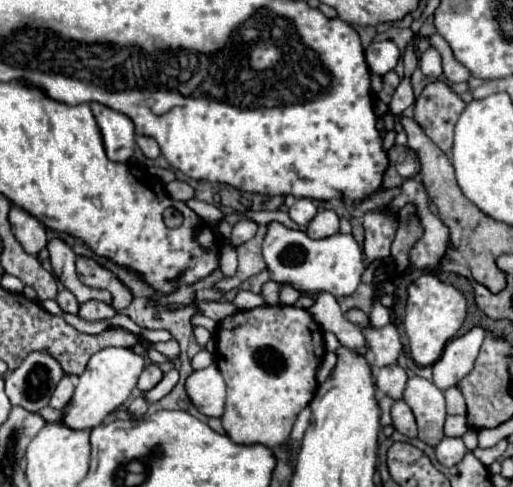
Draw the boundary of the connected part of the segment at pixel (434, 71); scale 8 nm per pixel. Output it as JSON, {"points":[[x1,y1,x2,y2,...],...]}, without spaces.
{"points":[[429,48,427,52,423,52,423,56,419,58,419,68,425,76,429,78,439,78,441,72,443,72,443,66,441,66,441,56,435,48]]}

